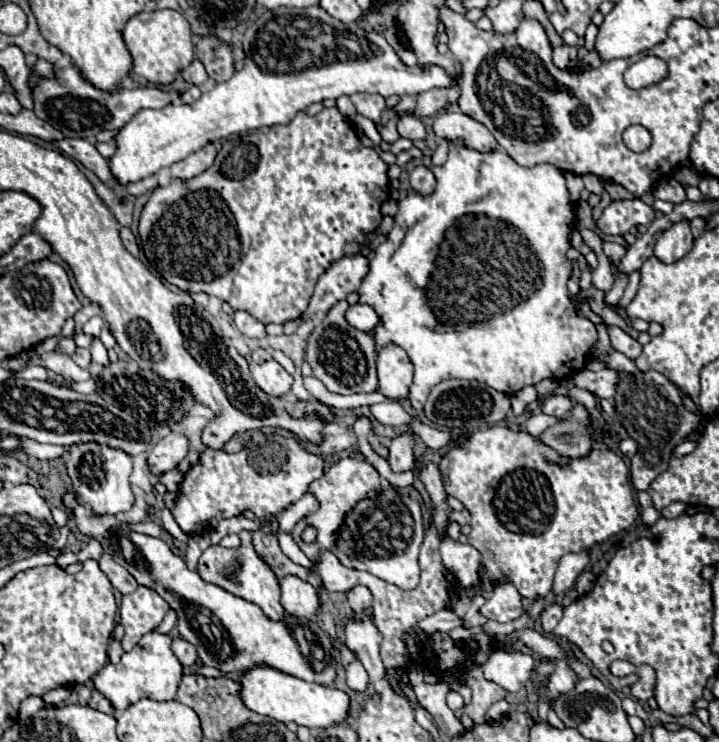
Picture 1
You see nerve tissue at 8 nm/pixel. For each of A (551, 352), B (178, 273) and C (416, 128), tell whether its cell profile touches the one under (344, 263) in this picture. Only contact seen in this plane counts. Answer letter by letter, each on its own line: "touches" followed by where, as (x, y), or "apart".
A: touches (365, 276)
B: touches (321, 275)
C: apart

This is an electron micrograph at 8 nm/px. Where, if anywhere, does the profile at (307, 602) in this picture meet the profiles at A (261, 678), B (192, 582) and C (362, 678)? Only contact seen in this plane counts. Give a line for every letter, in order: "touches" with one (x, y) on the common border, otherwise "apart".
A: apart
B: touches (298, 617)
C: apart

